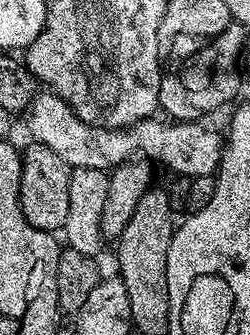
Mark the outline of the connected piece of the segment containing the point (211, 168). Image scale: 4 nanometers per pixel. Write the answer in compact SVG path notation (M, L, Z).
M52 91L36 95L27 111L28 117L32 140L51 148L71 169L112 171L142 157L163 163L176 176L209 177L214 176L220 168L224 153L224 136L203 123L174 122L152 117L125 129L95 128L83 123L71 111L69 104Z

